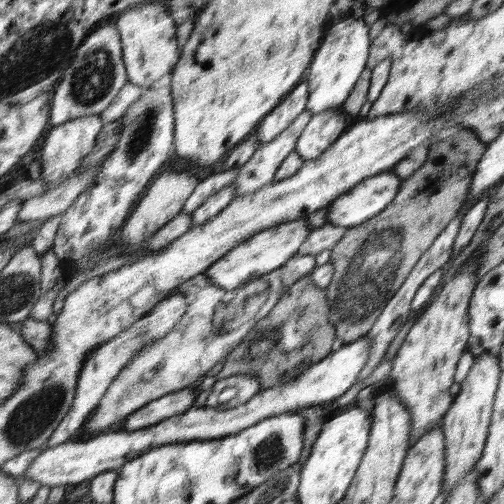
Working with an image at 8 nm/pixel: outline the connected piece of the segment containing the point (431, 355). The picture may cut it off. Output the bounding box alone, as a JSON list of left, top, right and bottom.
[390,263,478,441]

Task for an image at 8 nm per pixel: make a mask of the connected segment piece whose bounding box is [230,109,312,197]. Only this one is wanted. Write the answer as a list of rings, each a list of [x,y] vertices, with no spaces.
[[[304,109],[272,142],[261,144],[254,155],[242,167],[238,167],[238,177],[230,183],[235,196],[254,194],[256,190],[275,182],[276,170],[282,160],[294,152],[301,132],[311,119],[311,112]]]

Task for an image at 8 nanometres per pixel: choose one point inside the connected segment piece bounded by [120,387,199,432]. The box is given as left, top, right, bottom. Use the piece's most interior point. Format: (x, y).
(170, 405)

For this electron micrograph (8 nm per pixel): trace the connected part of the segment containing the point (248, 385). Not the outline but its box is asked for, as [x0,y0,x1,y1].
[205,375,261,410]

